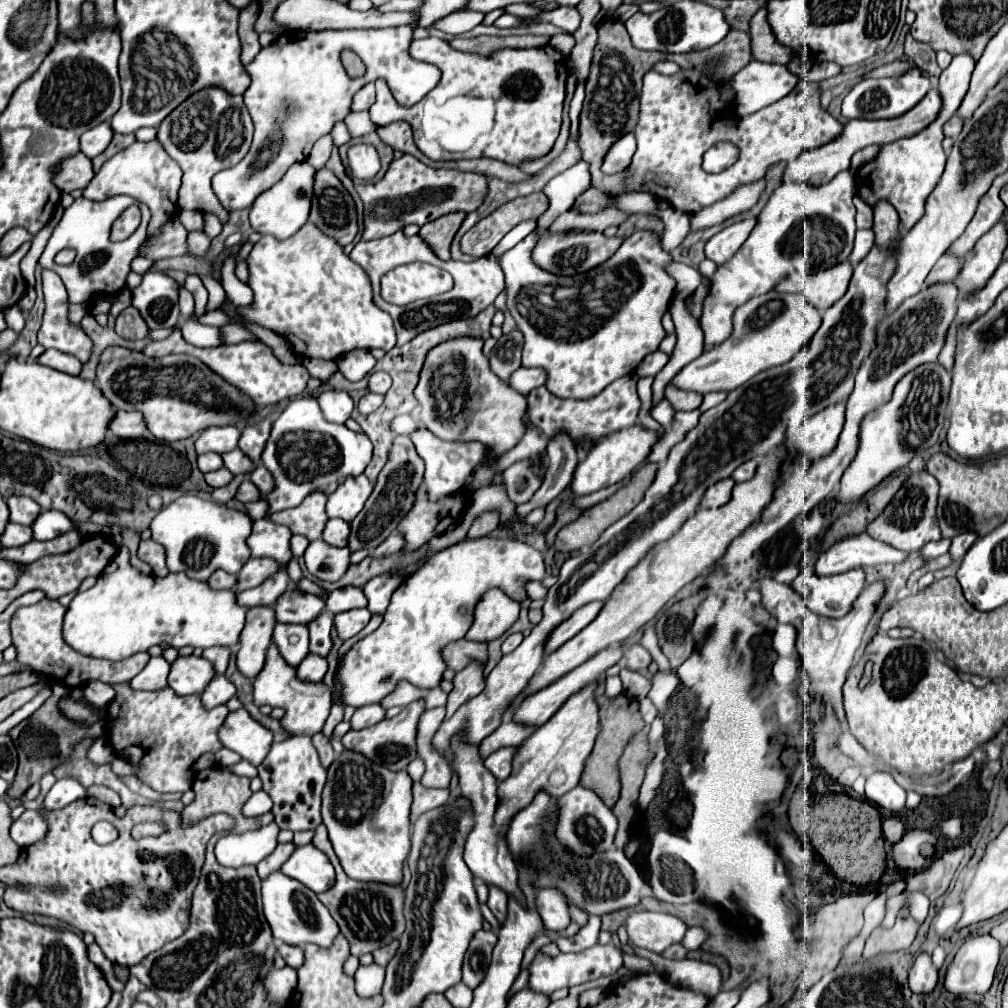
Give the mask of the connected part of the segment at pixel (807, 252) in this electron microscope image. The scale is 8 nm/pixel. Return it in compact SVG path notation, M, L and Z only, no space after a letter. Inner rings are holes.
M852 169L840 171L832 181L820 187L808 183L780 183L770 195L766 207L758 215L758 223L752 229L744 247L736 255L720 265L712 275L712 289L704 301L704 313L700 327L704 331L704 347L710 349L732 333L732 313L748 299L764 295L776 287L782 277L798 267L798 259L806 259L814 271L822 271L830 265L846 261L854 247L854 175Z

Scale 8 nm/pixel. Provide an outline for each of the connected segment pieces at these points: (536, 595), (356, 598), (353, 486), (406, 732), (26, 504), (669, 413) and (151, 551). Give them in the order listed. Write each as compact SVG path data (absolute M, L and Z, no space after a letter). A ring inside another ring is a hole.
M531 581L525 586L527 595L532 600L544 599L547 595L548 589L545 588L541 582Z
M342 587L342 589L334 589L324 599L324 603L326 603L324 609L336 615L336 613L342 613L342 611L366 607L366 597L364 597L360 587Z
M366 475L348 477L334 493L328 495L326 503L326 515L328 517L340 517L344 521L352 521L362 509L366 499L372 493L372 483Z
M410 703L402 709L400 715L392 717L392 719L384 719L368 729L360 729L354 731L350 729L344 737L342 737L342 747L346 751L356 751L360 755L364 755L366 759L372 759L372 763L380 763L384 767L388 767L390 771L404 771L408 767L408 763L412 759L416 759L416 747L414 747L414 739L416 739L416 725L420 715L424 713L424 703Z
M12 495L6 499L6 503L8 503L10 519L20 525L30 525L36 519L36 515L40 513L40 505L36 501L32 501L30 497Z
M662 399L660 403L654 405L652 417L666 429L666 427L670 427L672 421L674 421L674 409L672 409L672 405L670 405L666 399Z
M148 539L148 541L140 541L138 557L154 569L154 575L156 575L156 577L164 577L164 575L168 575L166 563L164 563L164 547L162 547L162 545L154 543L152 539Z

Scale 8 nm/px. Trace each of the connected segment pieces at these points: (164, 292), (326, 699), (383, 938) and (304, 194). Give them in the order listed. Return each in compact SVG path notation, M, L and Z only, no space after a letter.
M144 273L144 281L132 291L132 305L140 311L148 329L170 329L178 323L178 287L180 285L164 273Z
M276 645L268 647L266 653L266 665L254 679L254 703L256 705L270 705L270 707L282 707L286 713L280 719L282 729L288 735L316 735L322 731L324 721L330 713L332 697L330 689L324 683L304 683L296 677L296 669L288 665L282 655L276 651Z
M316 827L314 829L314 839L312 845L320 851L326 851L330 863L334 865L336 871L336 883L328 891L320 893L318 899L328 907L330 915L336 919L340 933L348 939L350 943L350 953L360 957L364 953L372 953L384 945L390 945L394 939L398 939L404 933L404 915L402 915L402 905L404 905L404 889L382 885L382 883L362 883L350 879L342 867L338 857L334 855L332 843L328 839L326 827Z
M306 161L292 165L284 173L284 177L274 187L264 191L254 201L254 205L250 207L250 225L252 225L252 229L262 233L262 235L274 235L276 239L292 237L308 221L314 173L316 173L316 169L312 165L308 165Z

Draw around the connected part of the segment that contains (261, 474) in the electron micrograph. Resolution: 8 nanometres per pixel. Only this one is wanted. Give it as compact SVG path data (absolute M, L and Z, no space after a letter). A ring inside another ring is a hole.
M258 465L252 473L250 473L250 481L260 489L260 493L270 493L272 487L274 487L274 481L272 481L272 475L270 471L264 467L264 465Z

